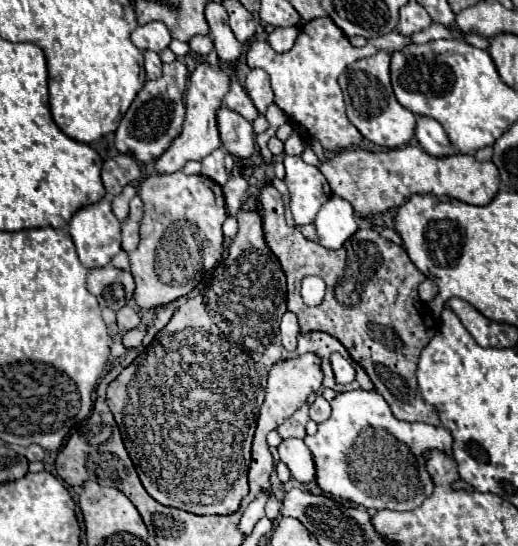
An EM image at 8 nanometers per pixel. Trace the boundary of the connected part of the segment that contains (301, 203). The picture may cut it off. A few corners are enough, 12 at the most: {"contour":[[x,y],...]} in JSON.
{"contour":[[285,155],[293,219],[313,223],[331,187],[299,155]]}

